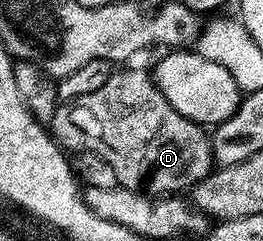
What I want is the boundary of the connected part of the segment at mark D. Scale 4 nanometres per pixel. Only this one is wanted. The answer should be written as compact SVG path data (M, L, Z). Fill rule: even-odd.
M124 69L113 70L110 81L106 81L102 89L86 97L61 102L50 124L51 134L61 148L69 152L98 153L98 157L102 157L102 161L107 161L114 169L117 184L126 189L140 191L144 195L187 192L214 170L209 132L201 124L182 117L182 113L178 113L178 109L174 109L174 105L162 97L155 78L149 72L147 75L144 71L120 70Z

